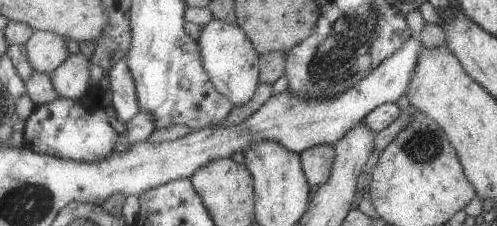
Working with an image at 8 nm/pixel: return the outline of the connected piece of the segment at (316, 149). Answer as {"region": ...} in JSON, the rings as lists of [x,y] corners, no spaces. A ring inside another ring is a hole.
{"region":[[[318,144],[301,151],[301,167],[304,169],[305,178],[310,187],[321,186],[326,183],[330,175],[335,153],[332,146]]]}

